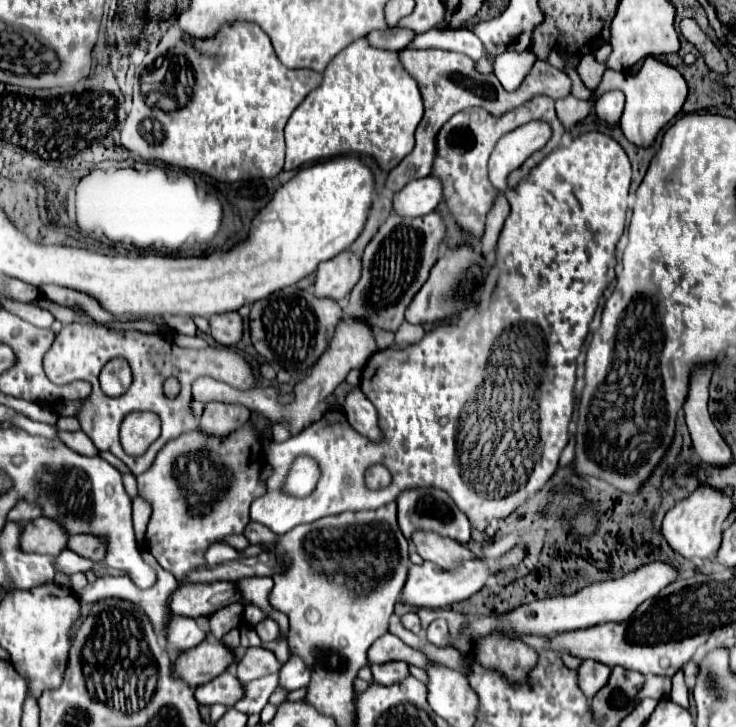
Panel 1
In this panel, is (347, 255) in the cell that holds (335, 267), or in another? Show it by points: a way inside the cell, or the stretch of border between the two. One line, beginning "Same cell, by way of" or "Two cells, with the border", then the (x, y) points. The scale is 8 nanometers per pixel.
Same cell, by way of (343, 263)

